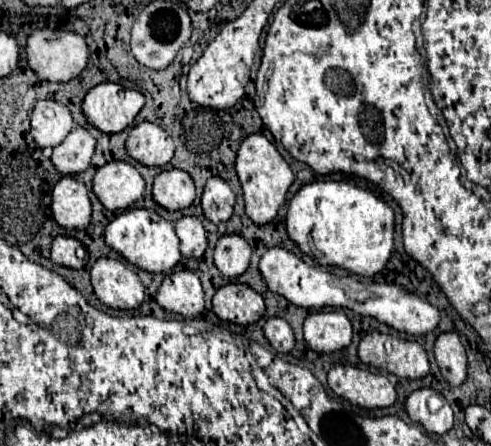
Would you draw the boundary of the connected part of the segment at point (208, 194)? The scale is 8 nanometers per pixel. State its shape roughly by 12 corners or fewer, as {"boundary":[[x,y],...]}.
{"boundary":[[217,176],[209,178],[201,196],[205,218],[227,222],[235,194]]}

